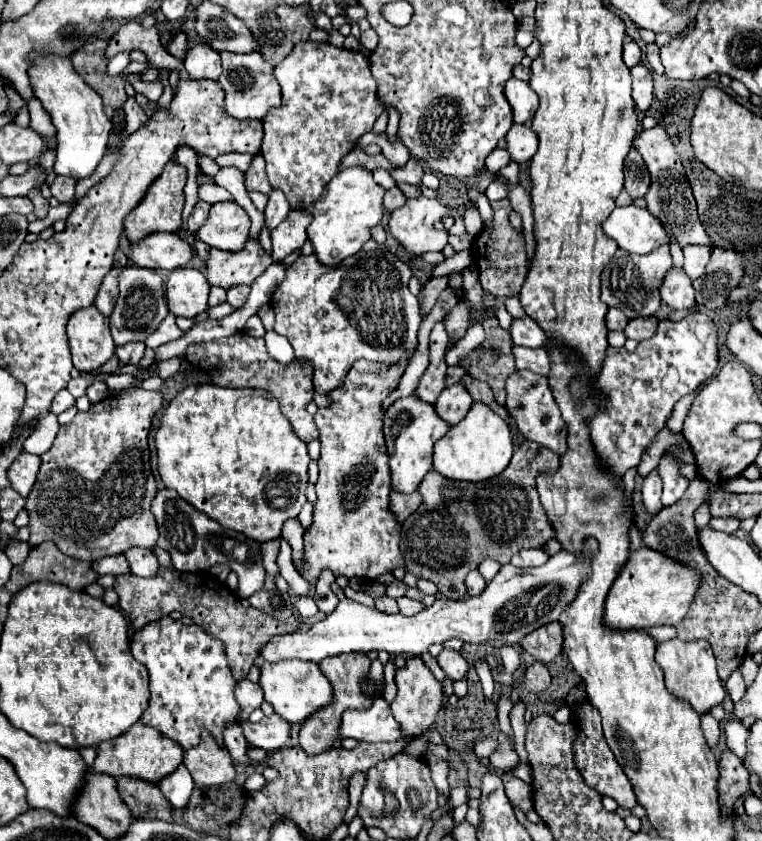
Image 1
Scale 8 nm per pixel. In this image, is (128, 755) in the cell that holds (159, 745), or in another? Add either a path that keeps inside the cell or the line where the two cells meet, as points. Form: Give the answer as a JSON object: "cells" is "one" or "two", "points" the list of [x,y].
{"cells":"one","points":[[128,748]]}

